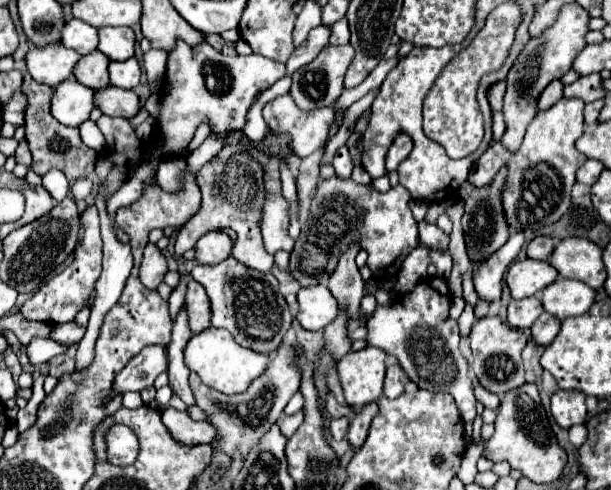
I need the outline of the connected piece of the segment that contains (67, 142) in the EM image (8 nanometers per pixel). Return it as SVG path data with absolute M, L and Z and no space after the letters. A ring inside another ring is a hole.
M24 74L22 92L28 96L28 110L26 110L24 120L26 120L26 140L28 140L30 152L34 156L32 170L42 176L50 168L58 168L66 174L68 180L78 180L78 178L84 178L84 176L92 174L94 166L96 166L96 160L98 160L98 152L94 148L88 148L82 142L78 128L64 126L50 114L52 88L46 86L46 84L38 84L38 82L34 82L34 78L30 78L30 74Z

